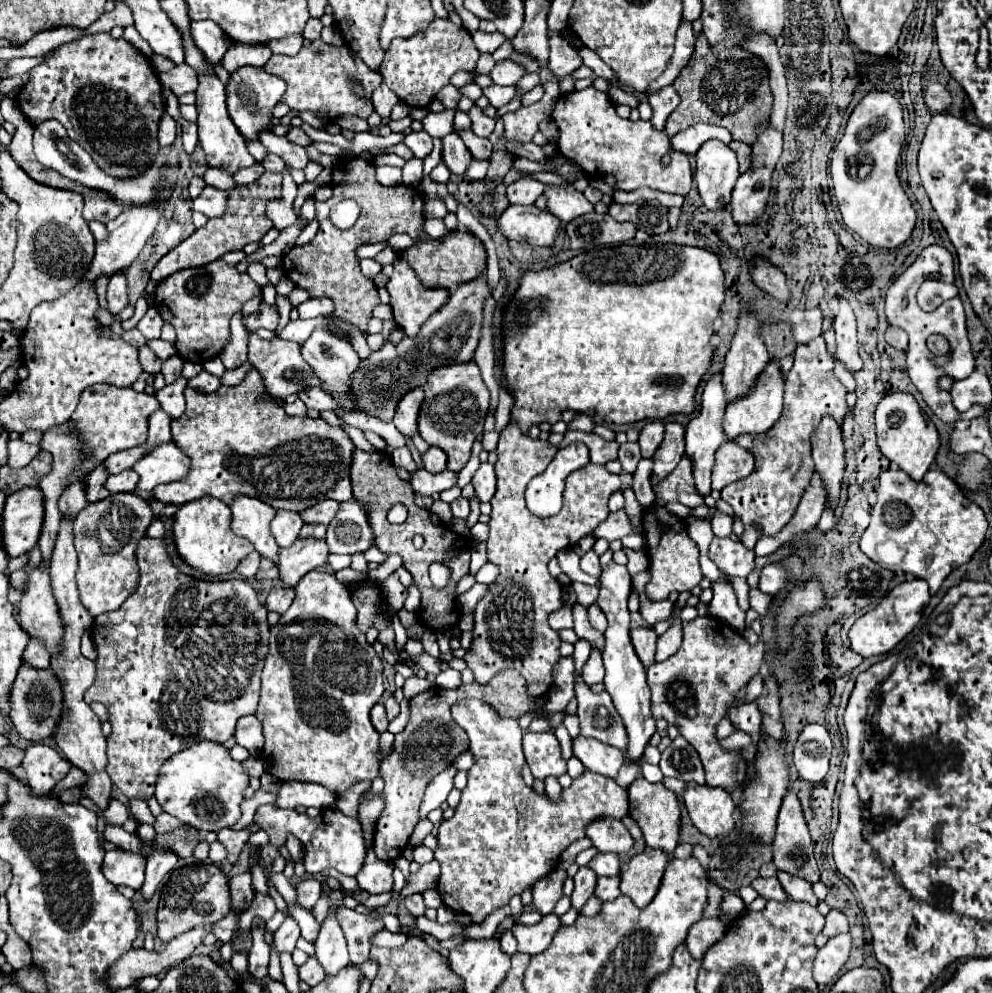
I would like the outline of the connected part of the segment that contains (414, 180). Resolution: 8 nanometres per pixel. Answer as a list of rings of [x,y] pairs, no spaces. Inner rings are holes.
[[[419,158],[409,160],[403,166],[403,184],[411,186],[411,188],[417,188],[419,182],[421,182],[421,178],[423,178],[423,162]]]

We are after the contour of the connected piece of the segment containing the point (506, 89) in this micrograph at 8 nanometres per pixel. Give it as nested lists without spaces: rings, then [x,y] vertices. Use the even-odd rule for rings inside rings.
[[[491,84],[491,86],[483,88],[483,94],[487,96],[487,100],[489,100],[489,104],[493,108],[501,108],[503,104],[507,104],[515,96],[515,86],[497,86],[497,84]]]

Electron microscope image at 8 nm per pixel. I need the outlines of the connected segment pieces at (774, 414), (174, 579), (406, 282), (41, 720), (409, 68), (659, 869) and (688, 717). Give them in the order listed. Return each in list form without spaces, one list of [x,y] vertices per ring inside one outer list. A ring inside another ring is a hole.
[[[769,362],[769,366],[765,368],[765,372],[759,378],[757,388],[747,398],[741,398],[727,406],[725,420],[723,420],[725,436],[729,440],[735,440],[741,434],[763,434],[769,428],[773,428],[773,424],[779,420],[781,412],[783,412],[783,376],[781,376],[779,368],[775,366],[775,362]]]
[[[143,538],[137,544],[137,564],[139,564],[139,584],[135,588],[135,592],[125,600],[125,604],[115,610],[115,612],[107,612],[95,618],[93,624],[93,640],[97,644],[97,674],[95,674],[95,682],[93,686],[85,692],[85,702],[101,702],[107,706],[111,718],[111,726],[113,732],[107,738],[107,756],[109,756],[109,764],[107,764],[107,772],[113,780],[113,784],[127,796],[127,798],[139,798],[139,800],[149,800],[155,792],[155,778],[159,776],[159,768],[163,766],[165,760],[169,760],[173,754],[185,750],[187,746],[193,746],[197,742],[203,740],[211,740],[211,742],[221,742],[225,744],[235,730],[235,724],[241,716],[247,714],[255,714],[257,704],[259,704],[259,688],[261,688],[261,670],[267,658],[267,650],[269,650],[269,626],[267,626],[267,608],[259,604],[257,608],[257,596],[255,590],[251,588],[249,582],[243,580],[225,580],[225,582],[197,582],[191,576],[179,574],[179,570],[171,564],[171,558],[165,552],[165,542],[161,538]],[[217,602],[231,602],[231,630],[223,630],[219,624],[215,624],[215,620],[207,620],[205,612],[213,608],[213,604]]]
[[[397,258],[393,262],[393,276],[387,284],[387,290],[391,294],[391,308],[393,308],[393,316],[399,328],[403,328],[403,332],[409,338],[415,338],[421,330],[421,326],[429,320],[431,314],[435,314],[437,310],[441,310],[441,306],[449,300],[449,290],[445,288],[427,288],[421,284],[421,280],[417,278],[415,270],[401,258]]]
[[[21,666],[11,692],[11,706],[13,706],[11,720],[19,736],[31,742],[39,742],[49,738],[53,734],[53,728],[57,726],[57,718],[61,716],[61,706],[63,706],[61,690],[49,670],[31,670],[29,666]]]
[[[435,18],[427,30],[413,38],[395,38],[385,52],[385,60],[379,68],[383,82],[399,96],[407,106],[429,106],[435,94],[449,84],[449,78],[459,70],[475,70],[479,50],[471,40],[471,34],[463,26],[455,26],[445,18]]]
[[[645,850],[645,852],[633,856],[627,864],[627,870],[621,872],[621,894],[629,896],[637,908],[645,908],[659,890],[667,862],[669,862],[669,856],[661,850]]]
[[[697,616],[681,626],[681,648],[665,662],[655,662],[647,668],[647,684],[653,694],[653,716],[665,718],[669,724],[677,726],[681,736],[691,742],[701,756],[709,786],[721,786],[727,792],[737,792],[745,780],[745,762],[741,758],[741,750],[721,752],[715,738],[715,726],[727,714],[727,704],[733,702],[735,694],[759,672],[765,644],[759,640],[755,646],[751,646],[731,626],[717,622],[713,616]]]

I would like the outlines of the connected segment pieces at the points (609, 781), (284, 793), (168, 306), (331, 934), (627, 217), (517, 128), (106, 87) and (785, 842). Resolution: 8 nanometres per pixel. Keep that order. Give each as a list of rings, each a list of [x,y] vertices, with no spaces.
[[[461,700],[451,706],[453,720],[469,736],[469,752],[475,758],[475,764],[467,772],[467,786],[461,794],[461,802],[455,808],[451,820],[443,820],[439,826],[439,846],[435,850],[435,860],[441,864],[441,878],[437,890],[445,906],[455,912],[467,912],[475,924],[481,924],[493,910],[509,904],[511,896],[521,894],[531,888],[541,876],[557,868],[561,852],[575,840],[585,836],[585,826],[599,816],[623,818],[629,810],[627,790],[621,788],[613,778],[585,770],[579,778],[573,780],[569,788],[561,790],[559,800],[551,800],[547,794],[537,794],[521,778],[521,766],[525,764],[521,738],[523,730],[517,720],[501,718],[487,702],[481,700]]]
[[[283,782],[275,800],[277,808],[297,808],[297,806],[315,806],[319,810],[333,808],[337,796],[321,784],[309,782]]]
[[[221,258],[209,266],[179,270],[171,274],[155,288],[155,308],[161,318],[173,324],[177,332],[177,354],[189,362],[207,362],[219,354],[229,340],[229,320],[243,304],[259,296],[261,288],[251,280],[249,274],[237,272],[235,266],[225,264]]]
[[[329,890],[329,912],[327,918],[321,924],[319,930],[319,938],[315,942],[315,958],[319,960],[319,964],[325,968],[327,976],[337,974],[341,968],[345,968],[349,964],[349,952],[347,952],[347,942],[343,936],[343,930],[335,918],[337,908],[343,906],[343,890]]]
[[[635,202],[635,204],[611,204],[609,214],[617,222],[633,222],[637,230],[643,230],[651,236],[663,234],[669,230],[667,208],[657,202]]]
[[[547,82],[547,84],[543,84],[543,88],[545,88],[545,96],[537,104],[519,108],[519,110],[503,116],[505,136],[511,142],[517,142],[517,144],[531,142],[537,132],[539,122],[551,116],[551,110],[559,96],[559,86],[557,86],[557,82]]]
[[[109,34],[85,36],[77,42],[69,42],[51,50],[41,64],[29,70],[29,80],[17,94],[17,106],[31,122],[31,126],[39,126],[51,118],[61,122],[69,138],[89,150],[91,158],[101,166],[101,170],[115,178],[137,176],[149,166],[137,162],[153,162],[159,148],[157,128],[165,112],[161,84],[153,76],[149,60],[133,44],[125,42],[123,38],[115,40]]]
[[[789,792],[783,798],[783,806],[779,810],[779,818],[777,818],[777,834],[773,840],[773,862],[779,870],[799,876],[811,884],[819,882],[819,866],[815,862],[813,856],[813,846],[811,846],[811,838],[809,838],[809,830],[801,812],[801,804],[797,800],[797,796],[793,792]]]

